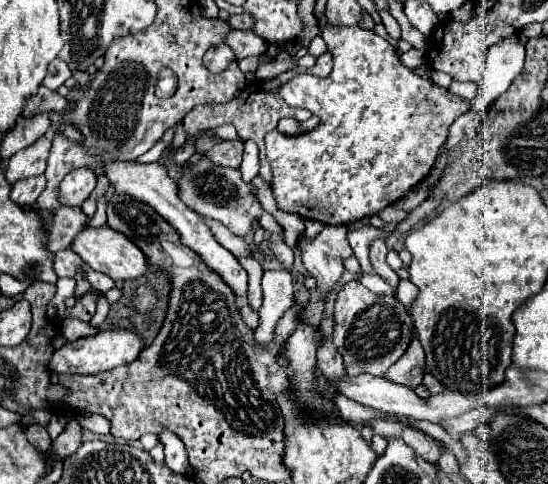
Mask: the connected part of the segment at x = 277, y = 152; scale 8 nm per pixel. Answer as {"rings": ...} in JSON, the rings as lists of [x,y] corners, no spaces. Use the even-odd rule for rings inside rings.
{"rings":[[[324,25],[322,37],[324,37],[324,41],[330,47],[332,57],[334,57],[334,69],[332,69],[332,73],[328,77],[316,77],[316,75],[300,73],[300,75],[292,77],[290,81],[286,81],[282,85],[282,89],[280,89],[280,95],[282,95],[282,99],[288,105],[310,109],[312,115],[320,117],[320,123],[312,131],[302,133],[302,135],[294,135],[294,137],[288,137],[288,135],[280,133],[278,129],[274,129],[272,133],[266,135],[266,157],[270,161],[272,175],[274,175],[274,179],[272,179],[272,191],[274,191],[276,203],[278,203],[278,207],[282,211],[298,213],[300,217],[316,219],[316,221],[322,221],[326,225],[346,225],[348,221],[358,221],[364,215],[376,215],[382,207],[392,205],[410,187],[414,187],[416,183],[420,183],[430,173],[430,169],[432,169],[432,165],[434,165],[434,161],[436,161],[436,157],[440,153],[440,147],[444,145],[444,141],[448,137],[448,127],[454,123],[454,119],[458,119],[462,113],[466,113],[470,109],[470,103],[464,101],[464,99],[460,99],[460,97],[456,97],[456,95],[452,95],[448,89],[444,89],[444,87],[436,85],[432,81],[426,81],[426,79],[418,77],[412,69],[408,69],[406,65],[400,63],[398,53],[396,53],[396,47],[390,45],[386,39],[382,39],[380,35],[376,35],[370,29],[364,29],[364,27],[342,27],[342,29],[336,29],[336,27]]]}

